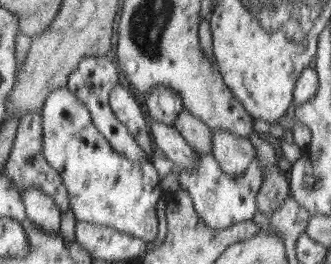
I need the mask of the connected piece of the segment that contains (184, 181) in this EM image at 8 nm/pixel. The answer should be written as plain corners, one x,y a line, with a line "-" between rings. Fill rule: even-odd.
199,154
199,156
196,168
192,172
183,168
178,169
177,165
173,170
176,170
176,175
178,175
180,189
189,193
200,218
207,226
218,230
231,227
239,222
250,222
257,210
256,195
264,182
264,169
259,158
255,157
247,166
243,173
245,179
225,179
225,172
211,154

